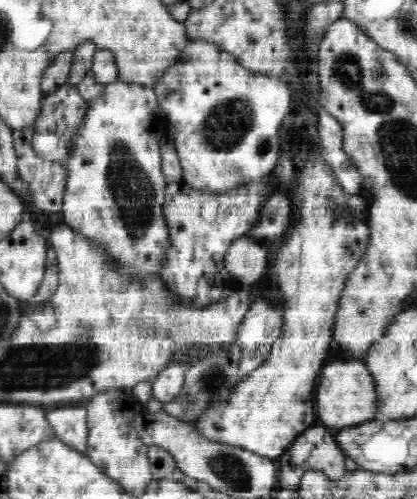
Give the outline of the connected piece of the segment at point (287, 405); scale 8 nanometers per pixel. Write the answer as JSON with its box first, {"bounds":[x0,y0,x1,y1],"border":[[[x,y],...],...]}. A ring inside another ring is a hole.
{"bounds":[192,138,369,461],"border":[[[317,138],[317,144],[315,150],[313,150],[311,158],[307,161],[303,161],[298,164],[298,167],[301,167],[299,176],[297,176],[297,186],[295,186],[295,192],[293,192],[292,200],[295,208],[295,216],[293,217],[292,226],[285,234],[281,247],[279,248],[277,254],[277,262],[275,262],[275,268],[277,268],[277,280],[279,281],[279,290],[283,294],[284,308],[283,308],[283,324],[282,324],[282,335],[273,343],[269,356],[267,360],[263,362],[257,370],[253,371],[247,378],[244,378],[229,392],[229,396],[225,400],[217,400],[207,412],[203,412],[197,420],[193,420],[192,426],[195,426],[198,429],[198,432],[203,433],[203,437],[207,437],[209,441],[215,441],[217,443],[225,443],[231,445],[232,447],[241,447],[245,450],[251,451],[257,455],[267,457],[274,461],[277,460],[289,447],[290,444],[305,430],[312,428],[312,426],[318,423],[315,412],[315,384],[319,378],[319,374],[326,365],[327,354],[329,354],[329,346],[331,346],[331,340],[333,338],[333,329],[334,329],[334,320],[339,308],[339,300],[343,293],[345,284],[349,279],[349,275],[367,250],[367,240],[369,240],[369,226],[368,222],[361,221],[360,216],[356,215],[354,210],[352,210],[348,204],[347,199],[348,195],[345,194],[343,188],[337,183],[331,167],[328,166],[328,163],[325,161],[325,158],[322,158],[322,152],[320,142]]]}

